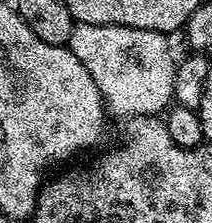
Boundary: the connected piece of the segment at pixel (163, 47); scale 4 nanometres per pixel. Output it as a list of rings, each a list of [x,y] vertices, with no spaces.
[[[82,22],[74,25],[68,47],[91,72],[106,107],[128,120],[148,114],[161,116],[170,109],[177,62],[169,51],[169,41],[166,35],[143,28]]]

